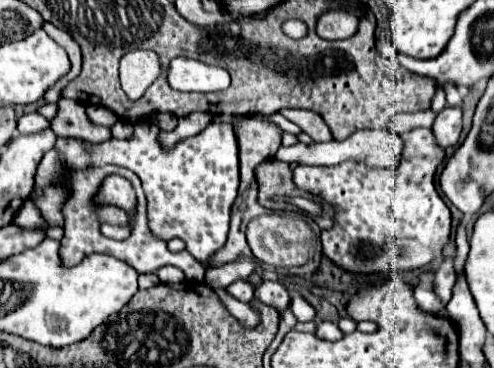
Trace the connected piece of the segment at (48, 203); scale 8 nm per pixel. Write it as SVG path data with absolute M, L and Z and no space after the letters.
M48 187L42 191L42 195L38 197L36 207L42 211L44 219L52 225L62 225L62 205L66 199L66 189L58 189L58 187Z

